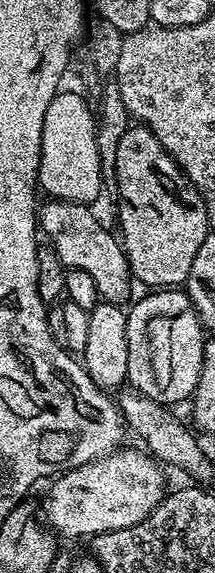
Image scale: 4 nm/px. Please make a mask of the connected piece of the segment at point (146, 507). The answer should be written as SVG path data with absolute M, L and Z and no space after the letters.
M120 447L114 453L106 453L95 461L85 463L76 469L68 469L56 476L47 489L47 498L41 505L41 517L48 529L60 538L84 537L90 539L96 533L112 533L125 527L133 527L146 519L154 511L165 496L163 489L163 473L160 462L146 452L138 453L135 449Z

